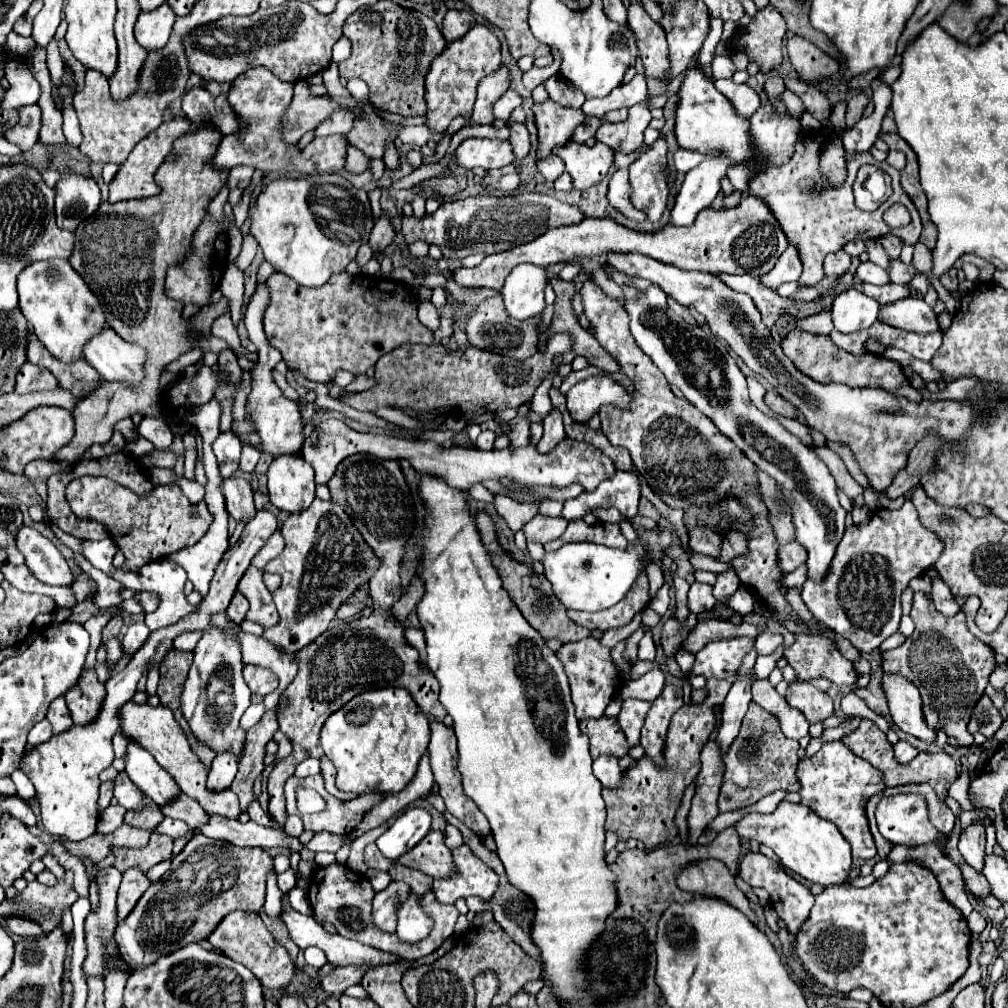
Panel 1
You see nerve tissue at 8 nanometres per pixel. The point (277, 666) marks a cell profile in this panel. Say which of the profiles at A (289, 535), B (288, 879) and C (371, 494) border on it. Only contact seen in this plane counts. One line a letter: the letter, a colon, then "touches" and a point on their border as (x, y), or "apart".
A: touches (278, 644)
B: apart
C: touches (293, 678)

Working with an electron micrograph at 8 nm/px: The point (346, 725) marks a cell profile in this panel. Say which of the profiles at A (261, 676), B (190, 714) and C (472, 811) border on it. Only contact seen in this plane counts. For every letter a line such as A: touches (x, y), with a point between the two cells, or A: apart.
A: apart
B: apart
C: touches (430, 736)

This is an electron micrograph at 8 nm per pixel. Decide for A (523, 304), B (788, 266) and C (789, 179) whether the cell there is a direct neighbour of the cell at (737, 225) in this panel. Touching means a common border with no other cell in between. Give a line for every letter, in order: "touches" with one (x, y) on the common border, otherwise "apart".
A: touches (518, 265)
B: touches (775, 263)
C: touches (771, 213)

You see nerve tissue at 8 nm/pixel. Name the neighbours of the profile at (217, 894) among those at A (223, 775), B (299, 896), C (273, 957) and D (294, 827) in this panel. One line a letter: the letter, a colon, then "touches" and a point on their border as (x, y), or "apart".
A: apart
B: apart
C: touches (227, 916)
D: apart

